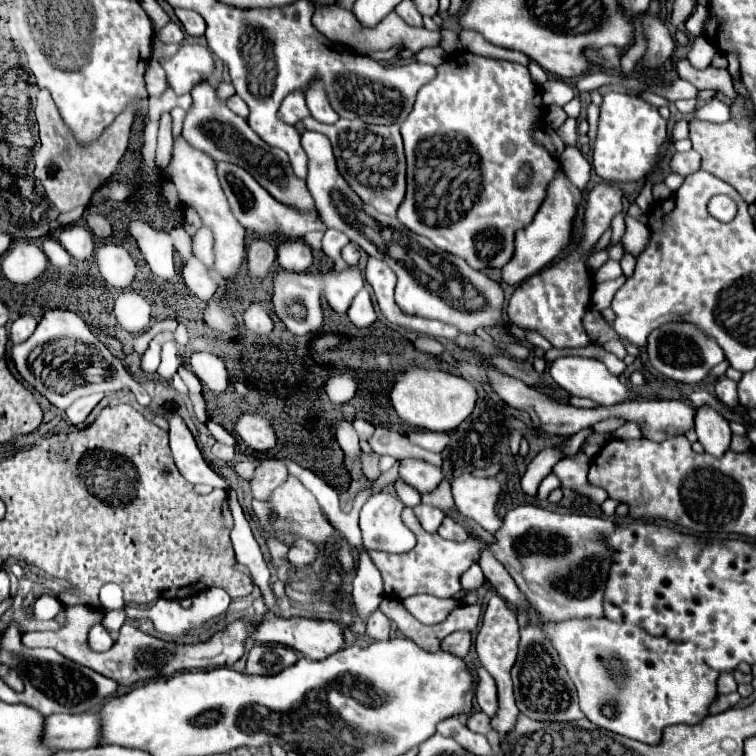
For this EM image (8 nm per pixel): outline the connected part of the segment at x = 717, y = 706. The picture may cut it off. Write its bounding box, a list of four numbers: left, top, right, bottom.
[709,692,741,714]

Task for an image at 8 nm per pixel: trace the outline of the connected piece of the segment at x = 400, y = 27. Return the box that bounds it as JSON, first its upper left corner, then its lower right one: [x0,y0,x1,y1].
[312,5,438,53]

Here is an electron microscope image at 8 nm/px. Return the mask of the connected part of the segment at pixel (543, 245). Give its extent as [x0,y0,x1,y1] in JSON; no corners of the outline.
[502,167,582,285]

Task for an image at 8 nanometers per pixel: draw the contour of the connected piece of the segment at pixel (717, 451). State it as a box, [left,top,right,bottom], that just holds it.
[694,405,730,455]

